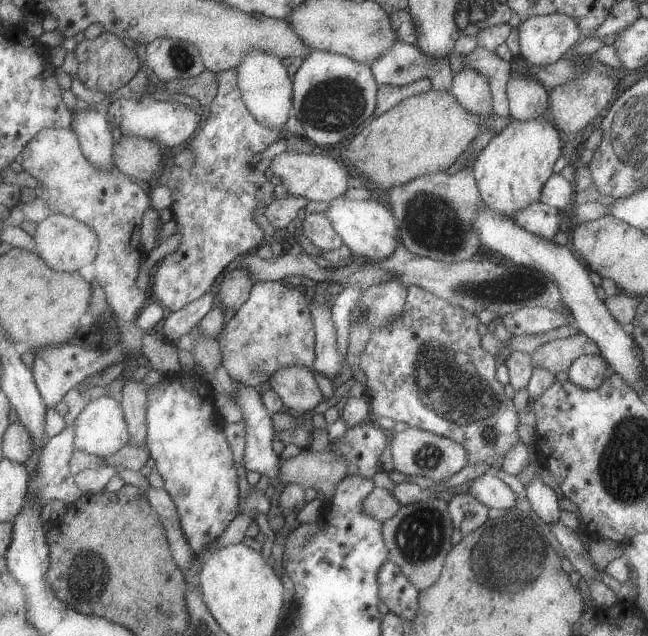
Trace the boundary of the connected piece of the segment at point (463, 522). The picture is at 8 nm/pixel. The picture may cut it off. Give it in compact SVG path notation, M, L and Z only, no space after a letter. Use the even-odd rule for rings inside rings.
M470 492L455 495L449 502L449 512L456 529L464 535L474 532L489 518L489 507Z

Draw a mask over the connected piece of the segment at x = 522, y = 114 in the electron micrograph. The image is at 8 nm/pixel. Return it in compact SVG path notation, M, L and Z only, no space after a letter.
M511 74L506 86L509 111L516 120L532 120L547 116L549 109L549 89L530 76Z

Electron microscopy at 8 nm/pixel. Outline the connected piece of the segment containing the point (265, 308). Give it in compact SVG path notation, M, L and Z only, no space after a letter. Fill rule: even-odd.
M258 281L248 304L237 311L223 333L221 344L225 367L246 387L260 388L261 384L271 382L278 370L289 366L314 369L318 360L318 332L308 298L302 290L282 281Z

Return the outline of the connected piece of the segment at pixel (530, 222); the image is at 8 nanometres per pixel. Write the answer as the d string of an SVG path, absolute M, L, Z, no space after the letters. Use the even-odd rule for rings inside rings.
M534 202L528 208L514 212L512 219L534 236L554 242L554 237L560 231L562 216L559 212L560 210L556 206Z

